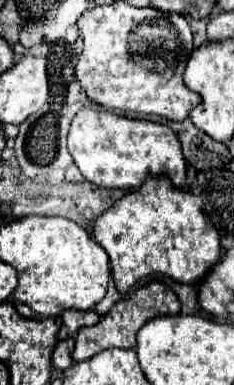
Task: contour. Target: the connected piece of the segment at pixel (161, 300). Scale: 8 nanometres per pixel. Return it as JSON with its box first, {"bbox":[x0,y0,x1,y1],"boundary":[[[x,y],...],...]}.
{"bbox":[72,281,180,361],"boundary":[[[152,281],[140,289],[136,289],[128,299],[120,299],[96,325],[92,327],[82,327],[76,335],[76,347],[72,351],[74,361],[84,361],[92,357],[94,353],[100,353],[110,347],[120,347],[120,349],[132,349],[136,345],[136,333],[138,329],[160,315],[178,315],[180,313],[180,301],[172,289],[168,289],[160,281]]]}

